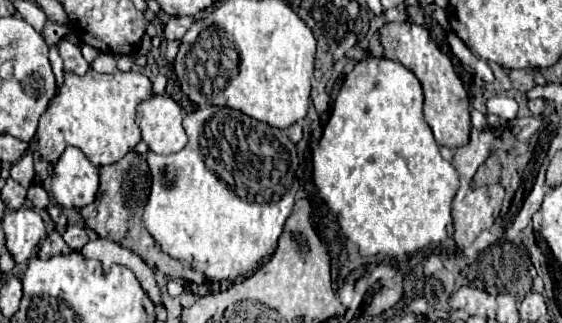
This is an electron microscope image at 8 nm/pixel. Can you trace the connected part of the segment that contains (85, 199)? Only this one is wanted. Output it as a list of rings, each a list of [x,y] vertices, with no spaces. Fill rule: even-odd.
[[[69,147],[51,173],[51,195],[61,207],[85,207],[95,201],[99,171],[77,149]]]

